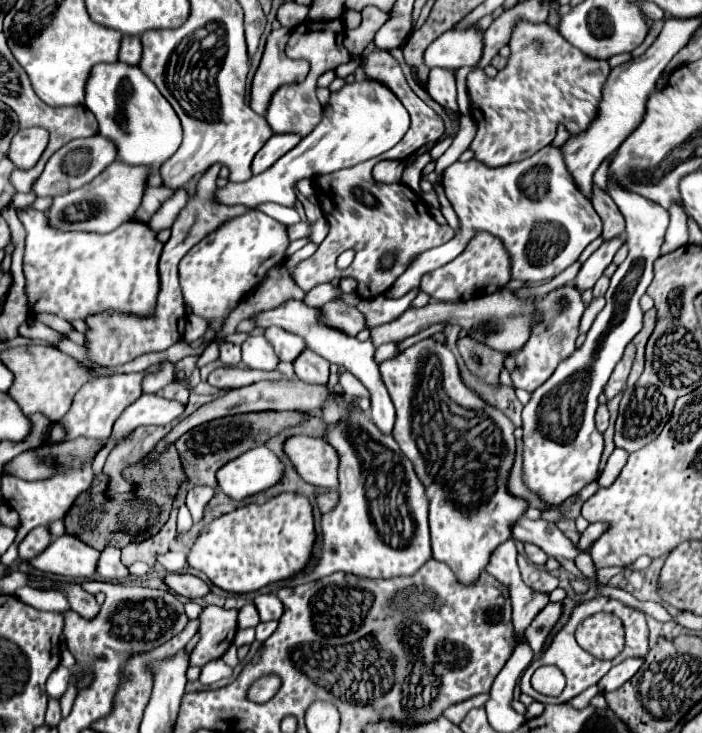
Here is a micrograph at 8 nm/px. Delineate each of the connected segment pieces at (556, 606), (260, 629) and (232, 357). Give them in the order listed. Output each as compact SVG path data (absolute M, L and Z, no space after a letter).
M551 602L545 610L541 610L541 614L545 614L545 640L547 640L547 634L553 630L553 626L559 622L563 614L563 602Z
M271 620L271 622L261 622L261 624L255 628L257 640L259 640L259 642L265 642L265 640L275 632L275 628L277 628L277 622L275 622L275 620Z
M219 340L219 360L223 366L237 366L241 362L241 346Z

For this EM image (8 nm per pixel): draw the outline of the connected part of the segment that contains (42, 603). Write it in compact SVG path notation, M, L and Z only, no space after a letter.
M24 586L16 590L15 596L22 602L42 611L61 613L71 608L61 593L52 590L42 591Z

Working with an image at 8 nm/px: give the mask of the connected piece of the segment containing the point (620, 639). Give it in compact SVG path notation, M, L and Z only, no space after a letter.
M599 612L577 628L575 638L591 656L599 660L611 660L624 648L625 630L617 616Z

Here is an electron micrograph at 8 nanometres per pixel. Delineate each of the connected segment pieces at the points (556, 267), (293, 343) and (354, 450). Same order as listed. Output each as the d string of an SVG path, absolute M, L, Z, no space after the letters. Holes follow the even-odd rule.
M555 146L541 148L525 160L499 168L487 168L487 164L479 160L455 162L443 174L443 188L459 216L461 232L453 236L451 242L419 254L417 260L395 280L385 298L401 298L409 290L417 288L421 276L451 262L465 248L475 230L485 230L501 238L509 252L511 274L521 282L547 282L555 278L601 234L599 214L587 196L583 196L575 180L571 180L563 156ZM539 224L541 234L533 234L533 228Z
M277 326L267 328L265 336L271 342L271 346L275 348L275 354L279 356L279 360L293 362L299 356L299 352L305 348L303 338L291 334L291 332L283 330L283 328L277 328Z
M343 412L341 422L329 428L325 440L339 452L339 504L329 514L323 514L323 550L319 564L305 578L295 578L289 586L317 580L333 572L349 572L363 578L395 578L413 576L423 564L431 560L429 524L427 524L427 496L423 484L415 476L411 460L403 456L399 444L391 434L383 434L365 412Z

